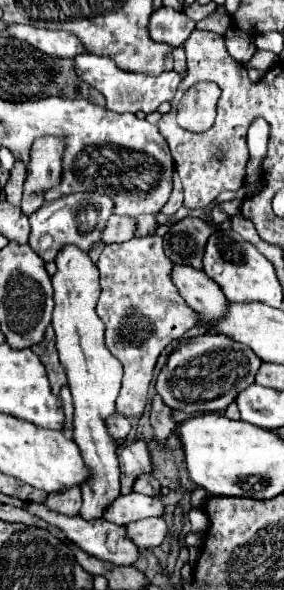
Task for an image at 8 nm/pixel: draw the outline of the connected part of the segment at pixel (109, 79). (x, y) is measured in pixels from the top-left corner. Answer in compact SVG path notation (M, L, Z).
M78 54L78 58L72 58L74 68L78 70L78 78L82 78L92 88L100 90L106 98L106 108L114 112L154 112L162 102L170 102L182 82L182 74L176 70L164 72L160 76L148 76L148 74L136 74L136 72L124 72L120 70L114 60L94 56L94 54Z

